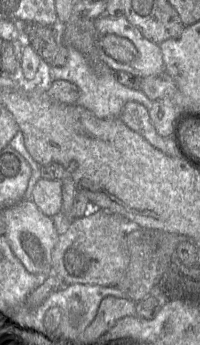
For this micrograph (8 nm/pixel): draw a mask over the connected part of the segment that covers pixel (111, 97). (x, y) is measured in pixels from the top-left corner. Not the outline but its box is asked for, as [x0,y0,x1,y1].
[50,47,153,119]

